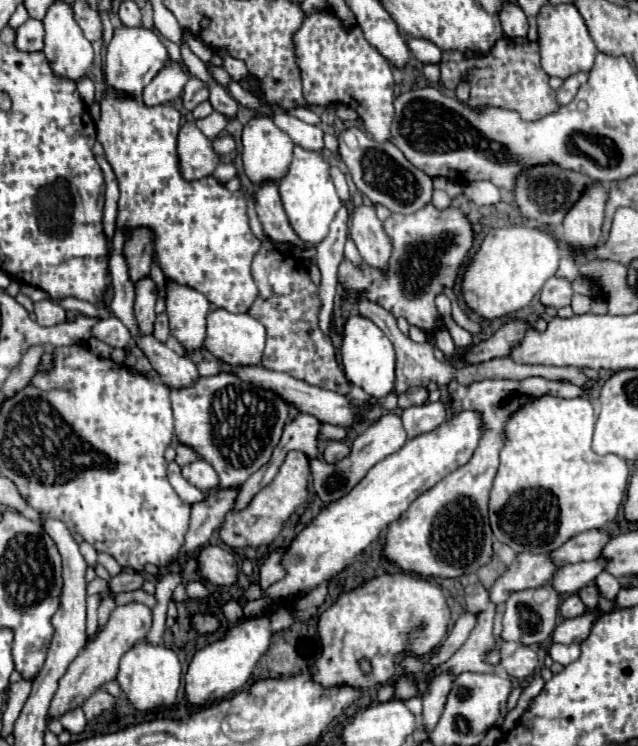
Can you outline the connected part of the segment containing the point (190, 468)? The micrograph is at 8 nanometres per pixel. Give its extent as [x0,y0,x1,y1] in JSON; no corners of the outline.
[182,458,218,490]

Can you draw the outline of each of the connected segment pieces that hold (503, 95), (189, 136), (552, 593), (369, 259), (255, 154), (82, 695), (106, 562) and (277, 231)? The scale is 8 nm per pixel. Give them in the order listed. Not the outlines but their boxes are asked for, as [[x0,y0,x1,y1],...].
[[440,38,558,120],[178,122,218,180],[500,584,558,646],[350,206,392,272],[242,114,292,184],[50,602,152,718],[98,552,122,576],[256,184,306,248]]

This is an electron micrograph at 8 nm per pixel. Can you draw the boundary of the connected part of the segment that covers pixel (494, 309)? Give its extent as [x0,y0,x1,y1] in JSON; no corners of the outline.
[462,224,560,320]

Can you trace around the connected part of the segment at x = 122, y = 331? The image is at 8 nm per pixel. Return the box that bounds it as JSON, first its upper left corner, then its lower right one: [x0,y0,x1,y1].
[92,316,132,348]

